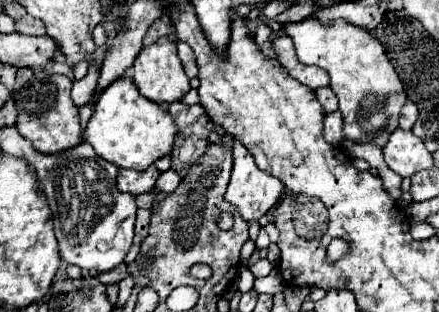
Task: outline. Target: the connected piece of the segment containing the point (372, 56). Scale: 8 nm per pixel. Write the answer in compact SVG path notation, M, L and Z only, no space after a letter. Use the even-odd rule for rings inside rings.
M307 17L301 23L285 23L283 29L295 41L301 63L321 67L331 75L331 89L343 113L345 137L383 147L399 127L399 111L407 101L407 93L375 33L343 19L321 23L315 17Z

